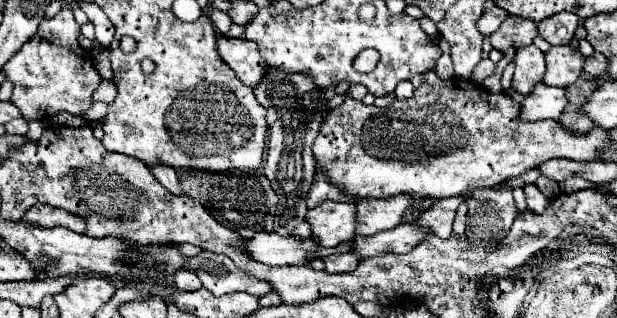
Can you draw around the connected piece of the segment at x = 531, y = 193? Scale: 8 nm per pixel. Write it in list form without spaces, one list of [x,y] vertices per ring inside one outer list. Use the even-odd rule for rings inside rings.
[[[525,184],[523,190],[527,196],[527,208],[531,208],[533,212],[543,212],[547,206],[547,198],[543,196],[543,192],[535,184]]]

